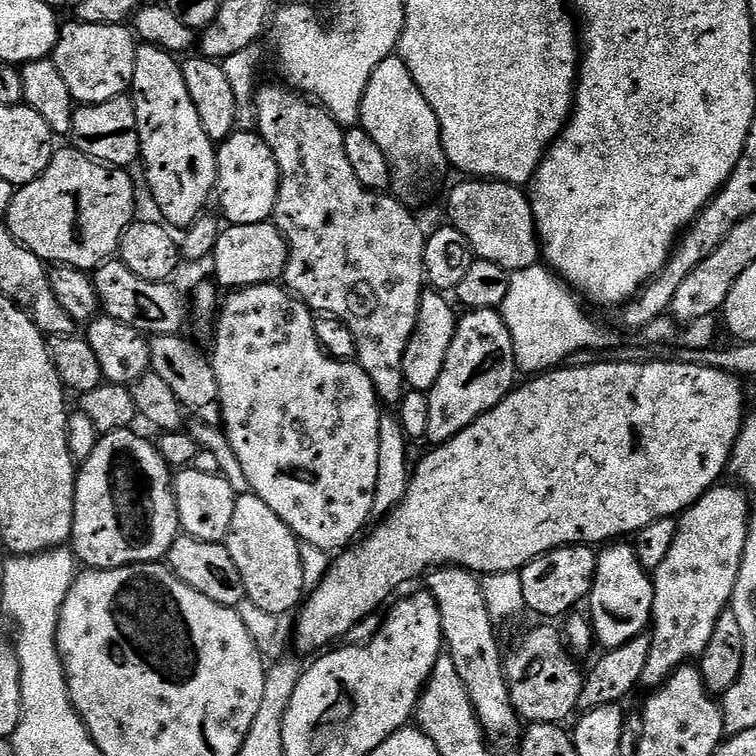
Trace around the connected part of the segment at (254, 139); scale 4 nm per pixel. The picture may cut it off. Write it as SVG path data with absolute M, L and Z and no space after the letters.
M237 130L232 135L227 136L224 141L216 149L216 191L215 195L220 196L220 208L224 211L223 219L228 224L237 224L238 226L250 226L251 224L267 224L272 220L272 212L276 209L276 199L278 198L278 190L280 189L280 171L278 170L278 162L274 158L274 154L270 150L270 146L266 146L266 142L260 137L259 131L256 130Z

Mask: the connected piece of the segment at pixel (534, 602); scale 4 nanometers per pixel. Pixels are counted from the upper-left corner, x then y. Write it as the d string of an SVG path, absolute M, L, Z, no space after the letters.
M571 544L565 548L555 548L538 558L534 558L528 565L520 569L519 574L522 580L522 591L525 599L525 609L530 613L537 612L540 618L552 618L548 616L567 617L569 613L585 603L588 595L592 593L594 586L594 574L596 573L596 558L598 552L595 547L587 544Z

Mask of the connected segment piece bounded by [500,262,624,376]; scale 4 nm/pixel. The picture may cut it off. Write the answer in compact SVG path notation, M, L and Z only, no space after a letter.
M537 262L526 270L511 273L508 282L510 287L506 292L506 299L500 313L503 321L506 322L507 329L510 330L517 373L524 376L543 375L569 361L566 359L570 356L590 351L612 352L623 344L623 334L614 328L600 326L586 316L580 310L579 304L572 298L573 293L543 263Z

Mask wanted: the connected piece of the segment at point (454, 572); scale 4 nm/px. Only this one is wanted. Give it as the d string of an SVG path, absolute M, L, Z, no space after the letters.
M446 567L427 573L427 580L427 591L431 592L438 606L438 614L442 614L447 655L451 656L454 666L458 666L458 674L476 708L484 735L497 749L515 749L522 735L522 721L514 710L508 684L504 681L505 653L500 652L500 644L496 641L497 625L487 610L481 577L465 568Z

